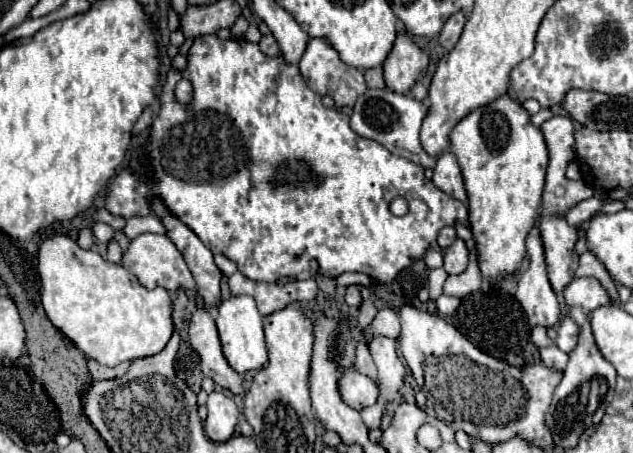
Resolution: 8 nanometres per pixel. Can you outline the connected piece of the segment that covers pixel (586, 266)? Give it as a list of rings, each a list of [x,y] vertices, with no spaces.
[[[587,250],[587,252],[581,254],[579,268],[577,268],[575,274],[577,274],[577,276],[593,276],[593,278],[597,278],[597,280],[609,290],[613,302],[617,300],[617,292],[615,292],[615,284],[613,284],[613,280],[611,280],[609,272],[605,270],[605,266],[599,262],[599,258],[597,258],[593,252]]]

